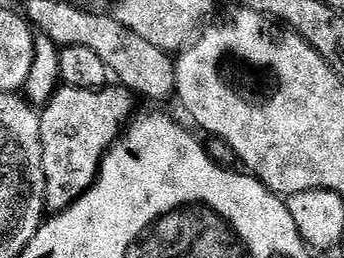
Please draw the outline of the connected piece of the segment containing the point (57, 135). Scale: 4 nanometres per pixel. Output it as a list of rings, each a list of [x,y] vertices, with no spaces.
[[[106,85],[97,90],[58,86],[40,112],[46,212],[66,211],[97,182],[101,160],[134,118],[133,101],[134,93],[120,85]]]

